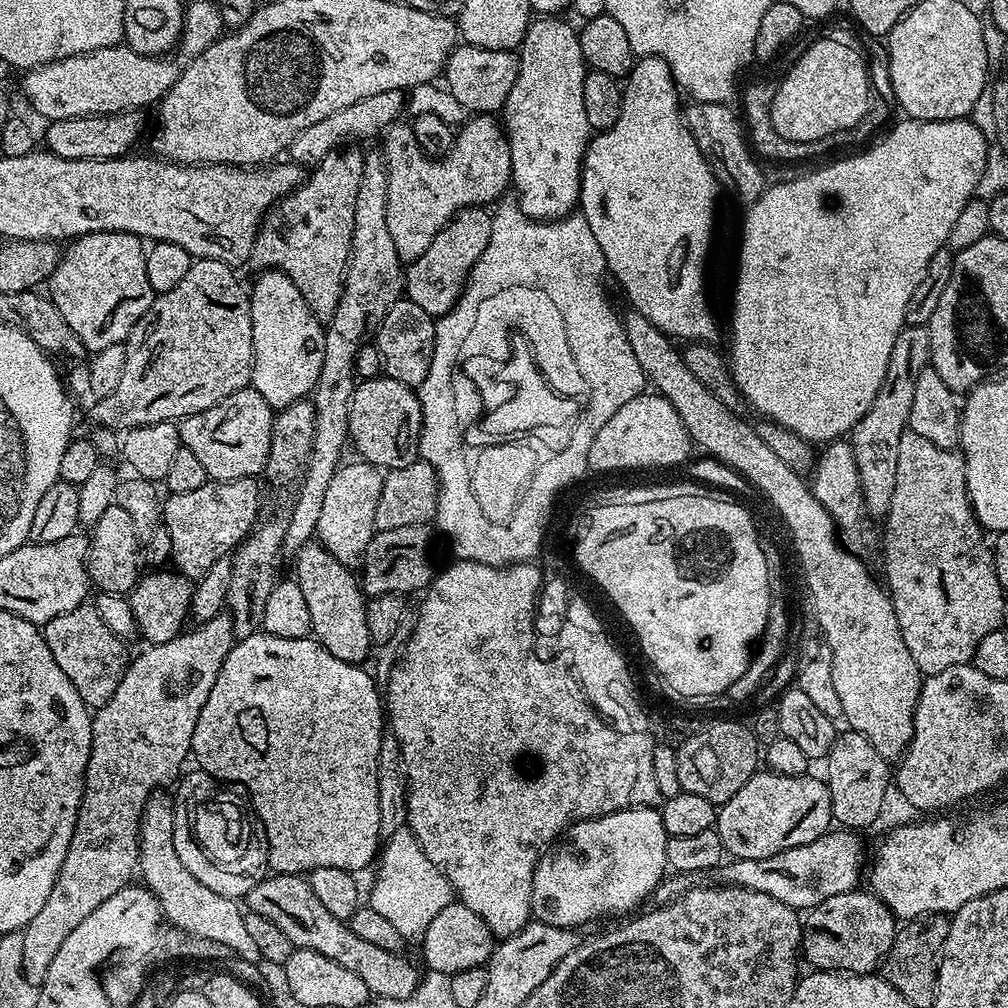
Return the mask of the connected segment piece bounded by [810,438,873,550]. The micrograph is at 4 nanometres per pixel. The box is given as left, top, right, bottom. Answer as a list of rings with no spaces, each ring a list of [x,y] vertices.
[[[844,438],[829,443],[825,448],[828,449],[821,456],[819,453],[815,457],[814,467],[810,472],[812,493],[814,498],[818,498],[818,502],[822,502],[824,509],[832,515],[832,520],[836,523],[839,535],[853,549],[860,550],[863,544],[868,544],[872,540],[873,521],[864,509],[864,499],[860,489],[860,479],[858,478],[858,466],[854,458],[854,450],[851,443]]]

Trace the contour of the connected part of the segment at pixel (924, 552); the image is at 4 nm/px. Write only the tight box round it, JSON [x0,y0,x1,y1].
[883,430,1006,676]

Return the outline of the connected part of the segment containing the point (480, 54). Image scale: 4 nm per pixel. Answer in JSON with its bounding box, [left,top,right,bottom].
[442,43,520,114]

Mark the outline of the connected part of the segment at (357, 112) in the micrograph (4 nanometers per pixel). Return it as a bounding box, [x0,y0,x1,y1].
[286,90,405,166]

